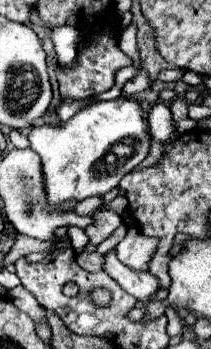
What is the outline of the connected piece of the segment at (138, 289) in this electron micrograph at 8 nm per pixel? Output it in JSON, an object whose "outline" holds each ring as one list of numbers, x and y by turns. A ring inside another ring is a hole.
{"outline":[[114,250,104,254,102,270,112,280,116,280,128,294,138,298,140,302,146,302,148,296,158,290,158,278,156,276,152,276,150,272,132,272,132,268,128,268,126,264,120,264]]}

